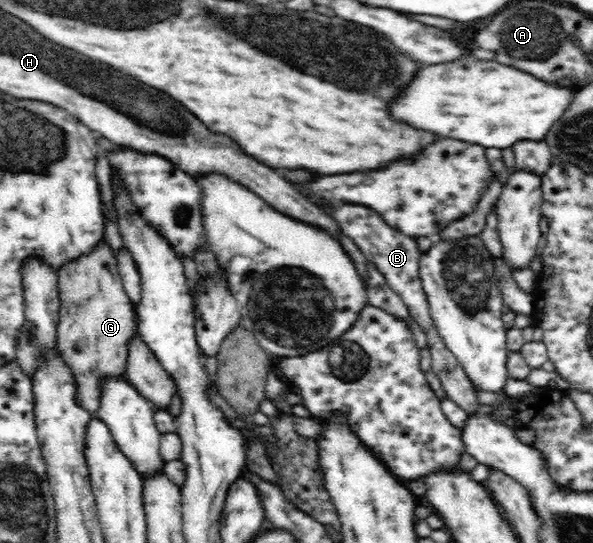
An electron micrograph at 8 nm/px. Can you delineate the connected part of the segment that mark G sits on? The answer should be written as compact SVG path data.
M104 238L93 252L63 264L57 274L60 308L56 346L73 373L79 405L96 418L102 396L101 380L125 375L129 342L139 335L135 304L122 285L115 252Z

